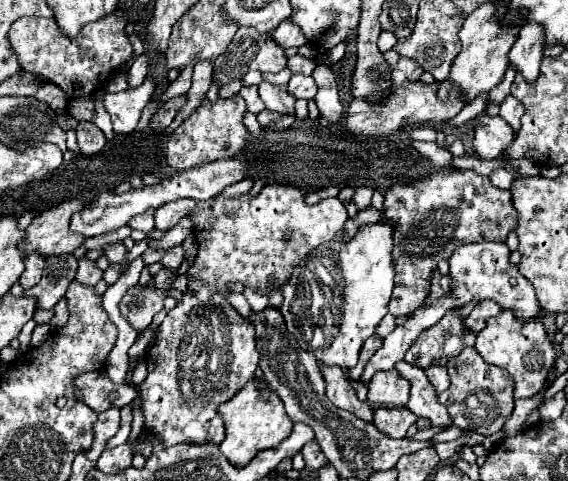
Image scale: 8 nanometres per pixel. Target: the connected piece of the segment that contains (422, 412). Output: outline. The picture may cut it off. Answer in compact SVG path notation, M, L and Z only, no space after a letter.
M401 361L397 367L395 367L401 375L405 375L409 381L411 381L411 397L409 397L409 403L407 407L417 415L417 417L425 417L431 421L431 425L441 425L441 427L451 427L453 421L451 417L447 415L447 409L445 405L441 405L437 401L437 393L431 385L431 381L427 379L427 375L423 373L423 369L419 367L413 367L405 361Z

